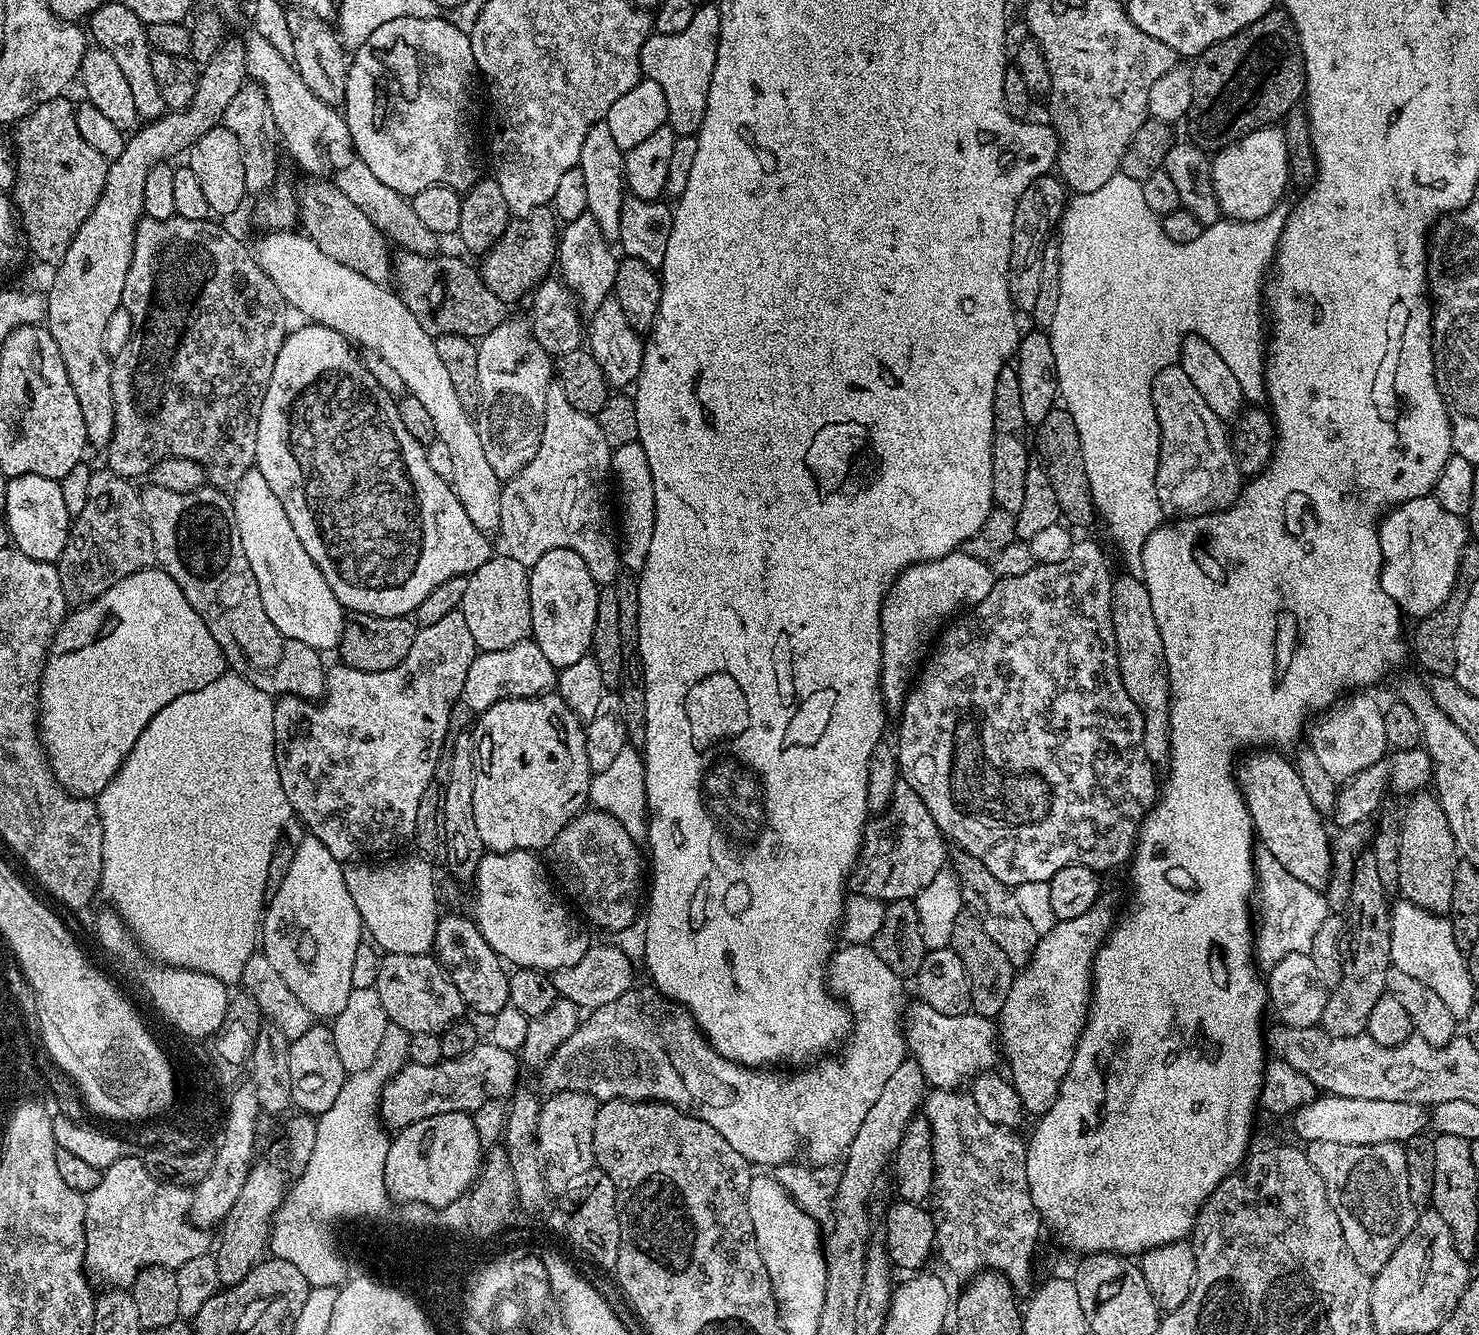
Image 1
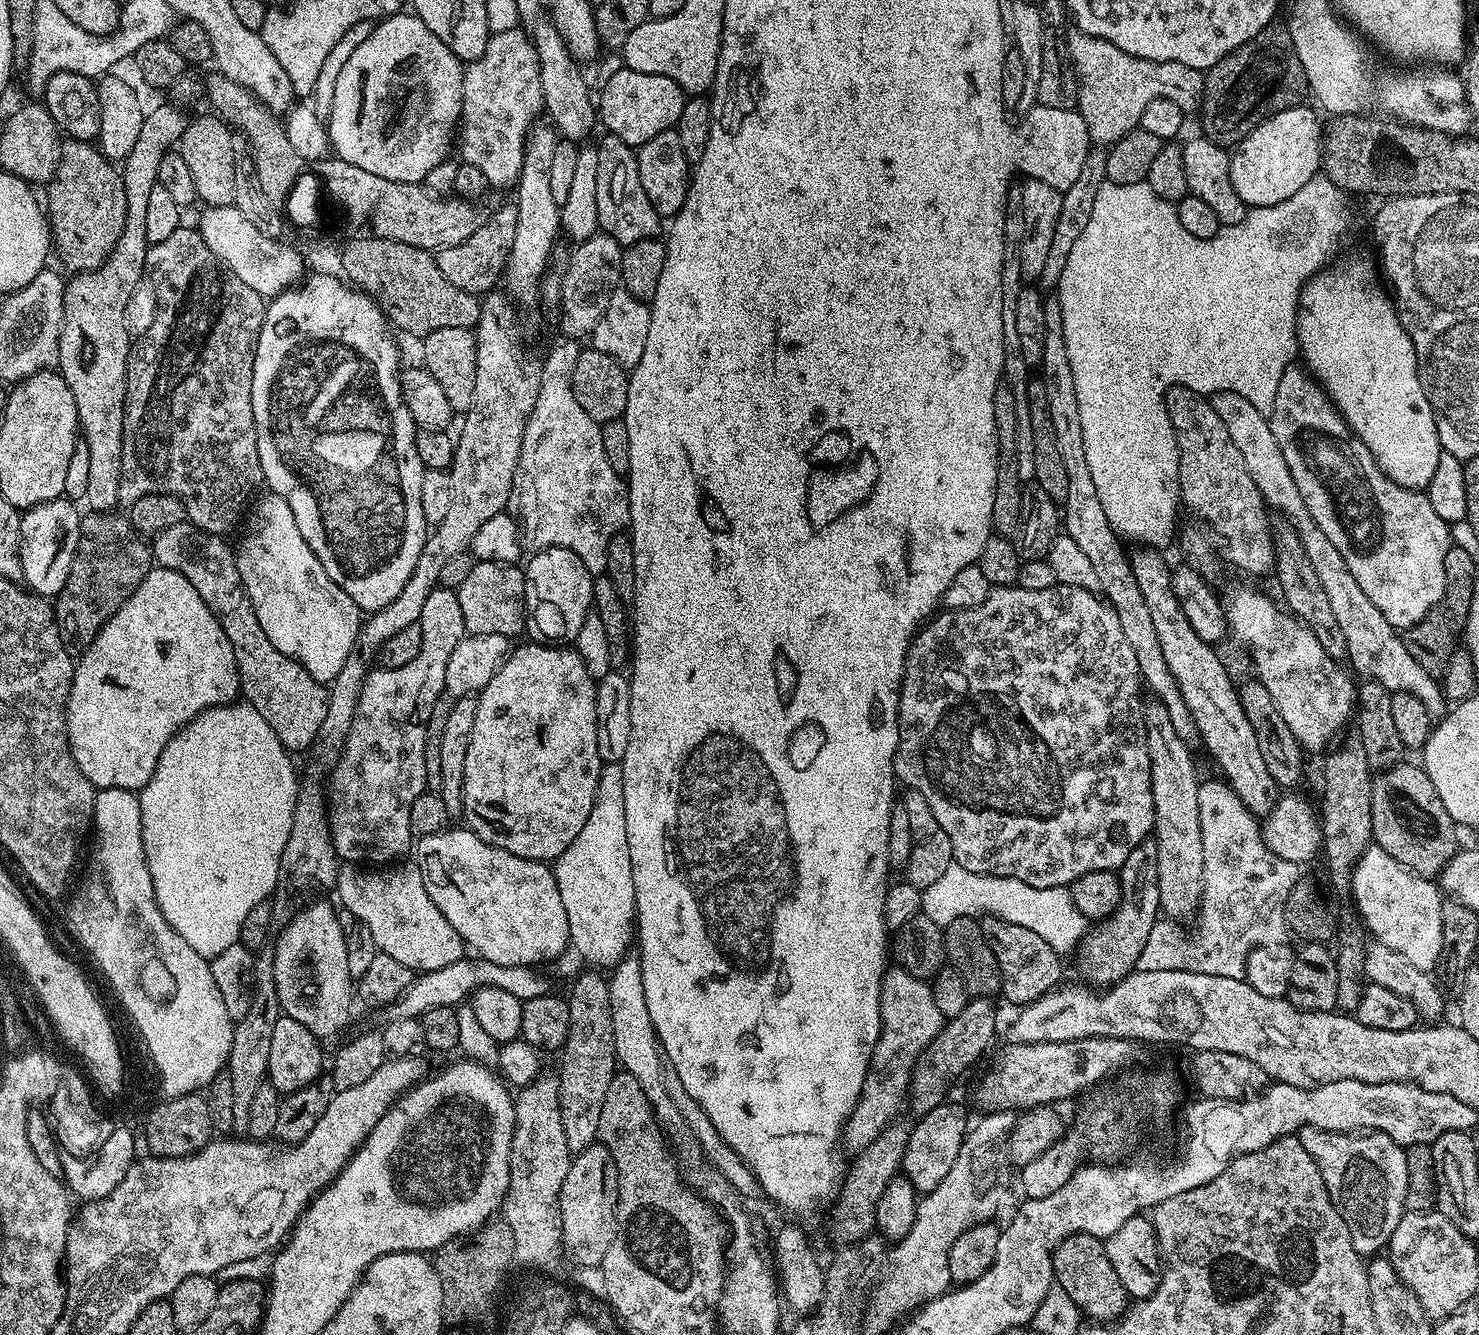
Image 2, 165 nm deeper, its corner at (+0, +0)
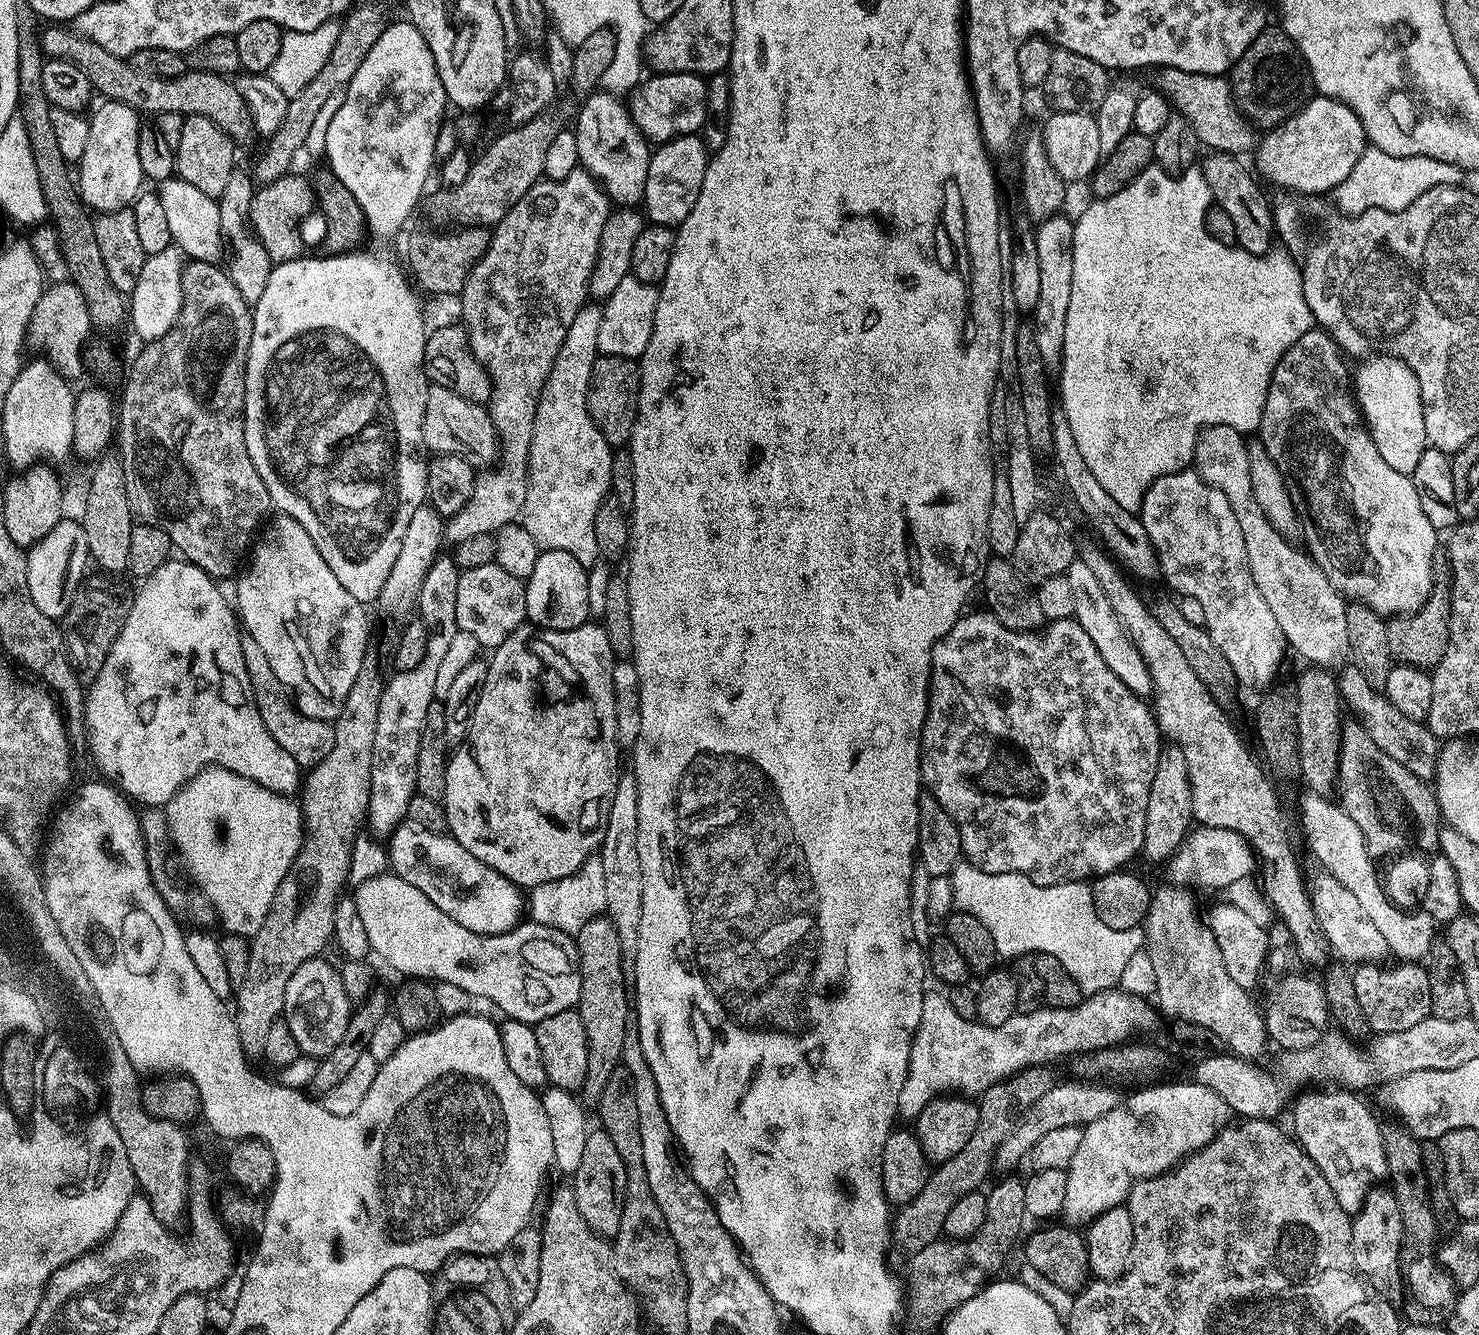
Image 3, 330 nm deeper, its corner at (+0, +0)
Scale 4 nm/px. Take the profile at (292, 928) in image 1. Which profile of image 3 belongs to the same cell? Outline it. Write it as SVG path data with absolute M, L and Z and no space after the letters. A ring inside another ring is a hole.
M324 964L320 968L320 981L316 984L316 989L309 994L308 1000L312 1005L299 1012L296 1007L299 1006L299 996L304 992L303 979L297 978L286 986L286 1002L284 1003L284 1012L290 1026L290 1034L294 1034L294 1042L299 1046L301 1053L306 1057L316 1056L323 1058L338 1046L342 1039L342 1034L346 1032L346 1022L350 1015L350 1001L346 998L346 990L342 990L340 973L335 967Z

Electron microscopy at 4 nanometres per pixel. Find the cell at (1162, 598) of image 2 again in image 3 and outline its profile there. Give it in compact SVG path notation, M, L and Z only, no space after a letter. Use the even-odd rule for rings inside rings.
M1063 410L1053 411L1052 414L1052 452L1054 457L1056 456L1056 464L1060 467L1061 474L1064 475L1064 484L1068 487L1069 494L1076 499L1081 512L1104 539L1102 542L1107 551L1121 561L1124 559L1128 563L1127 571L1134 578L1136 576L1142 580L1157 579L1160 573L1159 556L1150 542L1146 528L1142 526L1139 515L1118 506L1118 502L1114 502L1114 498L1110 498L1108 491L1103 488L1102 482L1094 478L1090 466L1086 466L1086 458L1082 458L1082 453L1078 450L1078 442L1070 431L1070 422L1066 422Z

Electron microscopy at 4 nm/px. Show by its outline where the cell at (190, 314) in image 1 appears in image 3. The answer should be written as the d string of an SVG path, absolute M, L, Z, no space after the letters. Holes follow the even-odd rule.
M201 260L189 261L182 276L182 306L174 326L166 330L166 334L156 340L149 341L144 350L137 354L130 366L130 372L124 386L122 398L118 400L118 416L116 422L115 447L122 462L124 481L126 482L126 498L133 517L139 523L158 526L158 530L166 530L173 549L189 564L198 566L213 578L237 575L241 567L240 559L249 555L254 544L254 537L261 527L260 519L273 507L270 494L266 490L266 482L262 482L262 474L254 466L250 458L250 450L246 450L246 434L244 433L244 395L246 394L246 362L252 337L252 314L250 305L238 294L238 286L229 279L227 271L217 263L206 263Z

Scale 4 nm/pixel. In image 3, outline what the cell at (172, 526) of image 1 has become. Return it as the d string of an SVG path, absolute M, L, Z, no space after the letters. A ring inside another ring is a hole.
M246 634L241 635L240 641L242 654L246 658L246 674L250 674L250 686L266 730L270 730L274 742L278 742L278 746L282 746L282 750L286 750L286 754L290 754L290 758L294 758L294 762L298 762L301 769L311 770L318 762L322 762L322 758L326 758L326 754L330 754L334 747L332 724L300 713L300 709L286 695L274 670L270 670L270 662L266 662L266 654L262 654L258 642L254 642L254 638Z

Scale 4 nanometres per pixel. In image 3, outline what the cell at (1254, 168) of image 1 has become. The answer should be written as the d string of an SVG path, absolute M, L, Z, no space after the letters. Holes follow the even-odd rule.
M1316 94L1299 112L1295 112L1288 120L1284 120L1275 128L1263 133L1254 152L1257 168L1255 171L1265 181L1268 179L1270 183L1277 184L1277 189L1280 190L1305 194L1328 194L1348 177L1350 170L1354 170L1354 162L1362 158L1365 147L1364 127L1358 114L1354 114L1354 110L1350 110L1350 106L1342 102Z

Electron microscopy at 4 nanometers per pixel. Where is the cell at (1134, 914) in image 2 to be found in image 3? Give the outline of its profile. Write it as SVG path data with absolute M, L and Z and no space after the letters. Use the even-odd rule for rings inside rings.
M1168 742L1161 747L1158 766L1154 770L1154 782L1150 782L1150 802L1146 806L1146 830L1144 831L1143 856L1156 862L1167 861L1181 840L1193 827L1192 791L1186 768L1186 754L1177 744Z

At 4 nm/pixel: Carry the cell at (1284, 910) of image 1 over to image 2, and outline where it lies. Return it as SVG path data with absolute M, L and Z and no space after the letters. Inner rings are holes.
M1205 779L1198 786L1198 822L1202 826L1202 854L1204 855L1204 889L1202 890L1202 898L1200 906L1195 913L1196 929L1193 932L1183 932L1179 928L1179 923L1169 922L1167 919L1157 919L1154 930L1150 930L1150 936L1146 938L1146 944L1142 946L1142 952L1138 954L1138 962L1135 971L1142 970L1190 970L1191 972L1201 972L1202 974L1214 974L1222 978L1238 978L1245 979L1248 974L1248 953L1253 946L1261 944L1279 944L1285 939L1286 927L1284 923L1283 908L1290 894L1292 887L1302 879L1301 865L1294 862L1288 862L1286 858L1278 858L1278 854L1274 854L1264 845L1264 837L1261 827L1258 825L1257 817L1246 807L1241 800L1234 794L1234 790L1223 779L1217 780Z

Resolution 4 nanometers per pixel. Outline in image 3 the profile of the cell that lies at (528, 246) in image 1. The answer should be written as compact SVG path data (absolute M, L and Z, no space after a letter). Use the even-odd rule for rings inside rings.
M464 226L459 230L448 230L452 232L416 232L408 240L408 266L407 271L411 279L415 281L421 289L425 288L428 292L433 292L436 296L455 297L464 288L466 278L470 270L482 258L482 254L488 248L488 243L492 240L491 231L484 226Z

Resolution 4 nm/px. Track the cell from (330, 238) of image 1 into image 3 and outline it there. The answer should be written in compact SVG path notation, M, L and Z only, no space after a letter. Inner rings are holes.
M48 26L39 33L40 49L45 57L53 60L74 62L86 78L90 78L93 89L101 92L101 97L117 100L130 106L136 112L177 112L180 118L185 116L205 116L210 118L233 141L241 142L248 135L253 135L252 119L248 116L248 108L235 83L231 79L205 72L184 71L174 78L150 78L150 74L138 74L128 65L123 56L110 54L110 50L102 50L98 42L80 35L68 26Z

